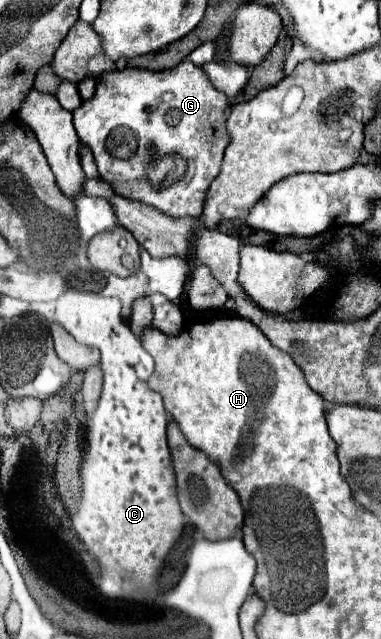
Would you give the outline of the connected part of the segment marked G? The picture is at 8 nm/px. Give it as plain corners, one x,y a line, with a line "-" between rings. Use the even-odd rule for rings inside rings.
183,60
175,68
169,70
143,70
143,68
125,68
123,72
111,70
99,76
93,98
85,100
75,112
73,112
73,124
77,130
77,136
83,146
91,148
95,162
99,166
99,176
111,184
115,192
121,196
127,196
129,200
149,204
173,218
179,216
201,216
203,204
205,204
205,192
209,184
219,176
221,162
223,162
223,150
229,142
227,136
227,116
229,116
229,102
223,92
213,88
203,68
195,66
189,60
-
113,152
131,152
129,156
115,156
-
183,152
187,160
187,174
179,178
177,182
171,182
171,186
155,186
149,176
147,168
151,160
159,160
167,154

